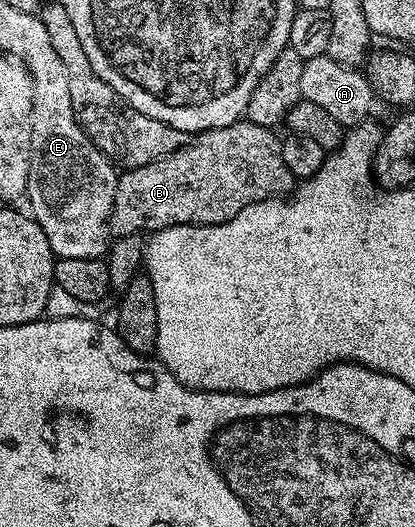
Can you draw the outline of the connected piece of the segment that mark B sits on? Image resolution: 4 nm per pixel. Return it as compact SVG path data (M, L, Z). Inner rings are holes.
M242 119L227 127L196 134L182 149L155 163L124 170L117 179L110 230L117 237L125 237L140 234L141 229L156 231L172 225L218 225L230 221L243 207L251 207L251 203L292 194L295 178L287 171L287 163L283 163L282 138L275 134L273 129Z

